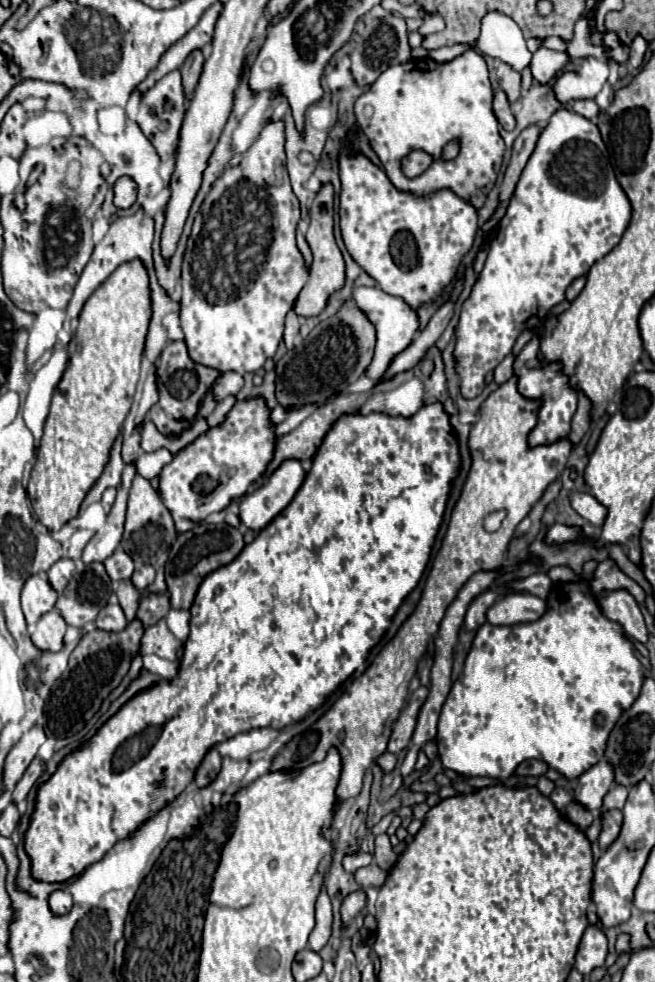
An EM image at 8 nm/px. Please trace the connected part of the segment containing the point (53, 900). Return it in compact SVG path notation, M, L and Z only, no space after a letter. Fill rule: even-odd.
M55 890L55 892L51 892L51 896L49 896L49 906L51 906L51 910L55 910L57 914L63 914L63 912L71 910L73 898L71 898L69 892Z

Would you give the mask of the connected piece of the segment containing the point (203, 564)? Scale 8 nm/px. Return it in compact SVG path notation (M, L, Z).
M205 524L199 526L197 530L179 534L169 550L169 562L165 566L165 580L171 596L171 606L189 610L193 606L197 588L203 582L203 578L213 570L229 564L233 558L237 558L237 554L243 548L245 548L243 534L227 524Z

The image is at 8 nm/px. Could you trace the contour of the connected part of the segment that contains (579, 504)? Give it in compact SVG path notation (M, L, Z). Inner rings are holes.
M585 492L571 494L571 506L583 520L591 522L597 528L599 528L599 522L603 522L603 506L599 506L599 502L591 498L591 494L585 494Z

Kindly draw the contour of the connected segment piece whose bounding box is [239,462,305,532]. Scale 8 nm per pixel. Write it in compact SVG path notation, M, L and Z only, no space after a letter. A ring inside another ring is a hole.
M283 462L279 466L267 484L259 486L259 490L253 490L243 502L239 504L239 518L249 530L263 530L295 496L301 482L305 478L305 472L301 468L301 462Z

